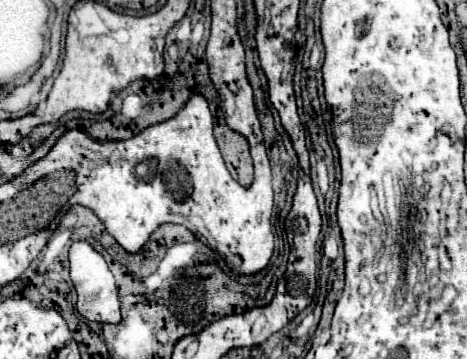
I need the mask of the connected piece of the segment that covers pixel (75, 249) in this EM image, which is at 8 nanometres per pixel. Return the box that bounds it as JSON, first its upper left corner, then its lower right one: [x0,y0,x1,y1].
[69,240,121,324]

